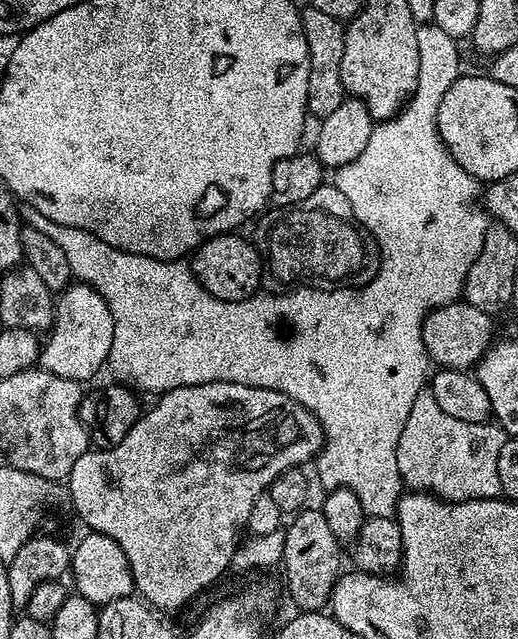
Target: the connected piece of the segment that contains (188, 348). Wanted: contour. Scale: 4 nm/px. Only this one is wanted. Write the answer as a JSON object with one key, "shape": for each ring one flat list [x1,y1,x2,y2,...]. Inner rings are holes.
{"shape":[[433,21,423,22,419,26,416,41,420,45,420,77,413,95,410,96,405,107,393,119,381,120,375,126,372,137,368,137,368,146,360,152,360,157,356,157,356,161,348,161,348,165,337,168,335,175,338,176,332,179,333,186,338,187,340,193,344,193,344,197,348,197,348,205,352,205,352,213,358,226,369,232,378,245,378,254,382,257,382,264,378,266,376,277,363,287,340,287,333,291,318,291,314,287,299,287,287,290,285,293,274,293,278,295,255,293,244,301,224,301,212,297,212,293,208,293,202,288,200,281,196,281,189,262,133,255,100,241,100,237,96,237,84,229,72,229,68,225,56,225,52,221,48,221,48,217,44,217,44,213,40,213,31,207,23,206,20,211,23,220,27,224,34,226,45,236,52,238,53,241,56,241,56,245,63,249,65,256,68,257,68,261,71,263,73,278,88,284,92,289,96,289,96,293,100,293,100,297,104,297,104,301,112,313,112,325,114,326,114,340,112,341,112,349,108,360,108,371,111,371,118,378,115,380,125,381,137,388,139,392,158,391,157,393,165,393,172,389,191,387,192,385,228,381,229,383,239,383,249,387,272,389,279,396,287,395,292,397,292,401,304,405,304,409,308,409,322,426,324,442,322,450,316,456,316,464,318,463,318,479,323,483,323,488,347,487,352,489,352,493,356,493,356,497,367,516,375,515,376,517,393,516,398,509,398,500,404,494,400,469,396,465,396,445,400,441,400,433,404,433,404,421,408,421,408,413,412,413,412,405,418,394,427,386,428,376,432,371,432,360,426,352,426,346,422,340,422,323,435,307,453,303,463,294,468,269,472,269,472,265,484,245,484,237,488,226,487,212,479,204,479,208,474,204,477,199,478,202,480,199,479,180,473,179,468,172,460,169,460,165,448,153,444,141,438,135,438,106,444,97,444,93,448,93,448,89,458,80,458,76,463,70,462,59,458,56,459,44,452,37,448,37,448,33,444,33,444,29,437,27]]}

